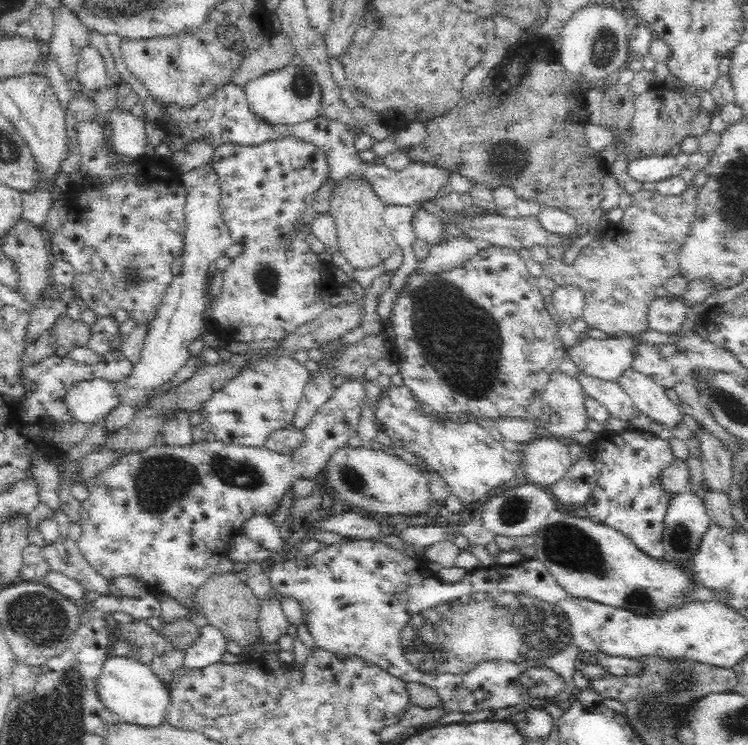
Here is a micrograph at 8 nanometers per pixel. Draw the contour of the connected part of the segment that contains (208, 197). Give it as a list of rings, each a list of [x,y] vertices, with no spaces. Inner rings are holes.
[[[211,165],[196,168],[178,177],[182,185],[189,190],[185,204],[186,232],[181,255],[183,270],[170,282],[162,304],[157,309],[156,318],[149,324],[141,356],[138,362],[134,363],[132,375],[114,384],[124,402],[129,402],[136,414],[140,410],[146,410],[152,404],[152,396],[156,394],[156,390],[166,386],[186,365],[191,358],[188,346],[197,339],[211,338],[213,329],[203,318],[203,311],[209,299],[205,292],[206,272],[210,264],[224,256],[226,248],[235,243],[228,225],[221,217],[220,187]]]

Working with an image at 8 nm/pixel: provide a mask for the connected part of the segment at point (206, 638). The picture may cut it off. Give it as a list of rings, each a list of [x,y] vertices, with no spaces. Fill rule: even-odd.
[[[210,624],[202,627],[194,644],[184,650],[183,665],[190,670],[199,670],[220,662],[222,655],[227,652],[226,642],[216,627]]]

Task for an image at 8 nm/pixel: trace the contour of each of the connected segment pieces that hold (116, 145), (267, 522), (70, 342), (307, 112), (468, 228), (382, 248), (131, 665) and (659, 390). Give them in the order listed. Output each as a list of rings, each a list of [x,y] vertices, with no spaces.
[[[118,108],[106,115],[111,128],[112,148],[122,158],[136,160],[146,154],[146,133],[144,122],[130,111]]]
[[[264,514],[251,516],[243,522],[241,532],[256,544],[272,551],[276,559],[282,558],[284,540],[271,517]]]
[[[64,314],[52,328],[57,341],[55,357],[64,359],[68,350],[72,350],[76,345],[87,346],[90,328],[82,321],[72,320]]]
[[[288,65],[245,84],[250,111],[274,125],[293,125],[319,116],[321,86],[308,65]]]
[[[486,214],[480,218],[462,218],[458,225],[468,233],[472,239],[476,239],[482,245],[510,248],[531,249],[536,245],[547,247],[556,246],[565,237],[558,234],[544,232],[535,216],[504,217],[497,214]]]
[[[356,178],[334,185],[329,213],[335,222],[339,252],[342,252],[353,270],[366,270],[390,261],[397,244],[384,222],[384,209],[374,191],[362,180]]]
[[[109,656],[95,678],[98,700],[115,714],[122,723],[140,726],[158,726],[165,722],[165,714],[170,702],[166,684],[160,682],[146,664],[130,656]]]
[[[629,367],[618,380],[618,384],[632,397],[639,412],[646,414],[654,424],[666,426],[671,431],[684,422],[679,403],[666,395],[667,389],[656,385],[650,378]]]

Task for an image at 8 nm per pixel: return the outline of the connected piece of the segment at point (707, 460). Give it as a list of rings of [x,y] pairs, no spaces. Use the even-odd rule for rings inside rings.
[[[698,425],[696,435],[700,442],[703,478],[709,490],[729,495],[732,482],[732,455],[722,442]]]

